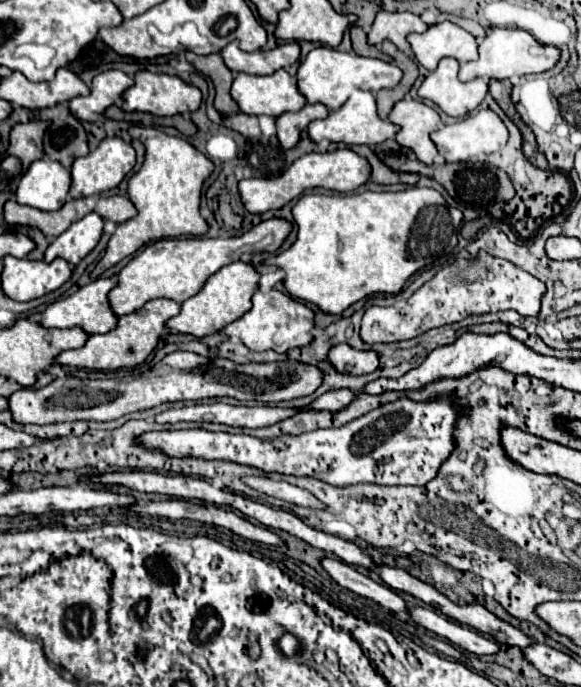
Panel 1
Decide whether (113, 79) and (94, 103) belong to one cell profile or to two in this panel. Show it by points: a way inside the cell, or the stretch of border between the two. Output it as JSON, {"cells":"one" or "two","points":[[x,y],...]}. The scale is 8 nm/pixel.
{"cells":"one","points":[[105,90]]}

